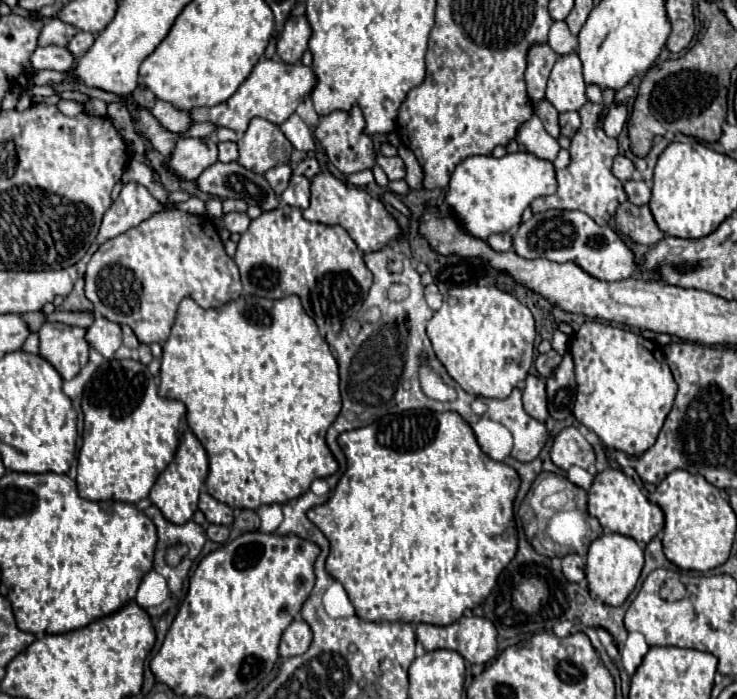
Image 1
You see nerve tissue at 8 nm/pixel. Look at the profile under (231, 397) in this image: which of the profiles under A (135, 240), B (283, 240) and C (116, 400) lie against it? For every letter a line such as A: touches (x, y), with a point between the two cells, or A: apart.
A: touches (198, 305)
B: touches (284, 297)
C: touches (174, 399)

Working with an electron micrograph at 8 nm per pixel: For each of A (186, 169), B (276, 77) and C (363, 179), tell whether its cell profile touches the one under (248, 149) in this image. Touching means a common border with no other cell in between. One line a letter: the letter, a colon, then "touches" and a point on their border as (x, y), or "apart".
A: apart
B: touches (260, 117)
C: apart

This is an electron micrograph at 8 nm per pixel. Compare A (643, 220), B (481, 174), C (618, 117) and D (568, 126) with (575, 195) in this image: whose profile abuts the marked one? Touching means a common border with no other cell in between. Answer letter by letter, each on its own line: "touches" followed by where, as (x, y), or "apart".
A: touches (618, 206)
B: touches (548, 195)
C: touches (606, 133)
D: touches (580, 124)

